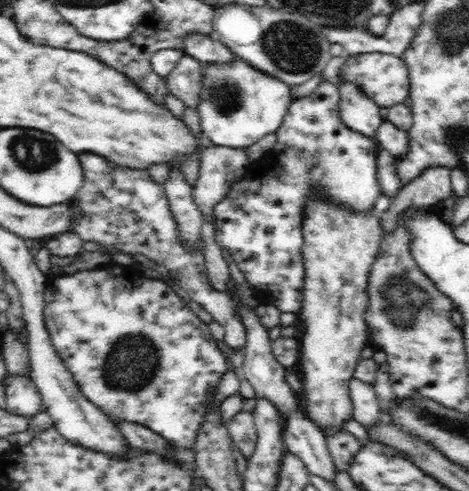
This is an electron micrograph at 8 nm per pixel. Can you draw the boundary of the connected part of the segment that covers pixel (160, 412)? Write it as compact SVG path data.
M110 261L101 267L88 269L87 271L78 271L73 275L61 273L50 276L47 280L45 289L45 307L43 310L44 322L50 333L51 343L56 348L66 368L71 372L82 394L95 404L102 412L105 412L109 419L116 425L122 420L143 424L146 428L152 429L152 432L163 436L171 446L180 449L194 448L198 430L204 422L204 412L208 408L208 402L212 400L210 392L218 386L220 378L225 372L234 369L225 355L220 351L216 341L208 329L208 322L200 318L188 307L188 304L168 285L167 282L160 279L148 278L136 267L136 265L120 265Z

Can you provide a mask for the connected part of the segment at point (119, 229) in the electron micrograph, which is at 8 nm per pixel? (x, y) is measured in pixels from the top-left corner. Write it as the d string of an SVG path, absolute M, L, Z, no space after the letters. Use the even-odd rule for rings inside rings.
M85 152L79 156L79 161L84 180L80 190L69 201L74 221L71 231L83 241L113 246L125 250L126 254L142 254L162 264L173 278L177 278L184 292L224 327L223 341L236 351L243 350L246 327L236 312L236 303L226 291L216 290L208 283L203 253L192 251L180 241L178 223L170 211L163 185L156 183L147 170L122 168L96 154Z

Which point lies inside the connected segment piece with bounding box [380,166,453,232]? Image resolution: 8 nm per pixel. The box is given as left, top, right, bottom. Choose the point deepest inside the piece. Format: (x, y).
(430, 187)

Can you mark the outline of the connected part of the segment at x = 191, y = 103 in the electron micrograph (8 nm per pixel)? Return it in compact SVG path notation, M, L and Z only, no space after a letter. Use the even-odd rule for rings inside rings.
M186 54L165 80L167 90L186 104L186 107L197 110L202 90L202 66L199 60Z

